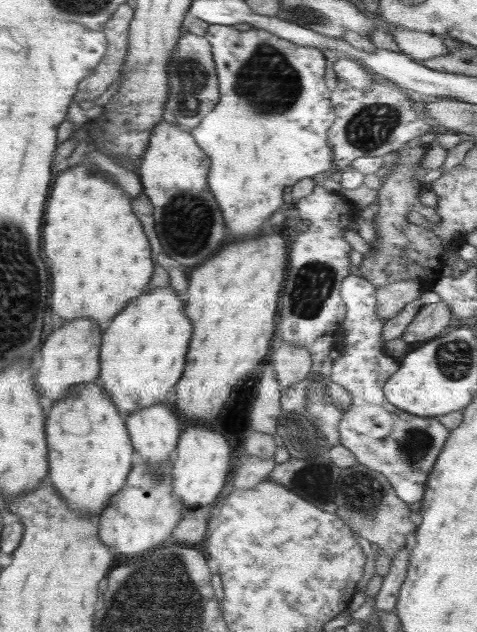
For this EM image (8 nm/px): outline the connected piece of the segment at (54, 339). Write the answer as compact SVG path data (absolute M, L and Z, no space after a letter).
M90 318L62 324L56 328L56 332L52 331L49 334L40 350L40 358L43 361L40 362L40 368L34 371L34 386L43 397L46 408L62 400L78 384L97 381L100 372L101 342L102 332Z

